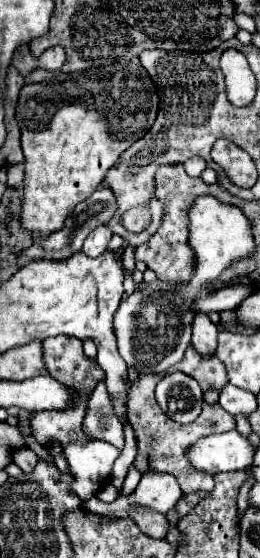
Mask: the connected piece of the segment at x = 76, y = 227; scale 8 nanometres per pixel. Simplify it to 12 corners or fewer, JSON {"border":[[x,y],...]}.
{"border":[[107,185],[75,207],[61,231],[21,255],[71,257],[97,225],[111,221],[117,199]]}

